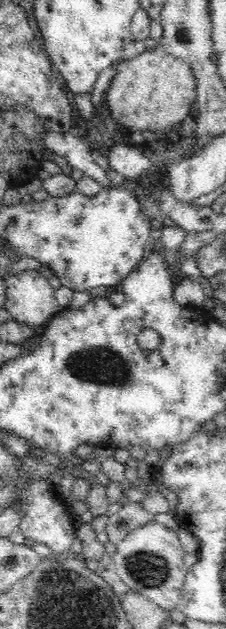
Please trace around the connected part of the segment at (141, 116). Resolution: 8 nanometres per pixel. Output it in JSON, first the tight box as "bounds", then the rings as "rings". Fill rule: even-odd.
{"bounds":[105,46,197,132],"rings":[[[161,46],[147,48],[142,54],[138,54],[130,60],[122,60],[116,66],[116,76],[112,80],[105,97],[105,106],[112,112],[112,118],[118,120],[120,124],[134,128],[134,130],[151,130],[159,132],[171,128],[184,120],[193,108],[192,104],[197,102],[196,76],[188,62],[176,58]]]}

